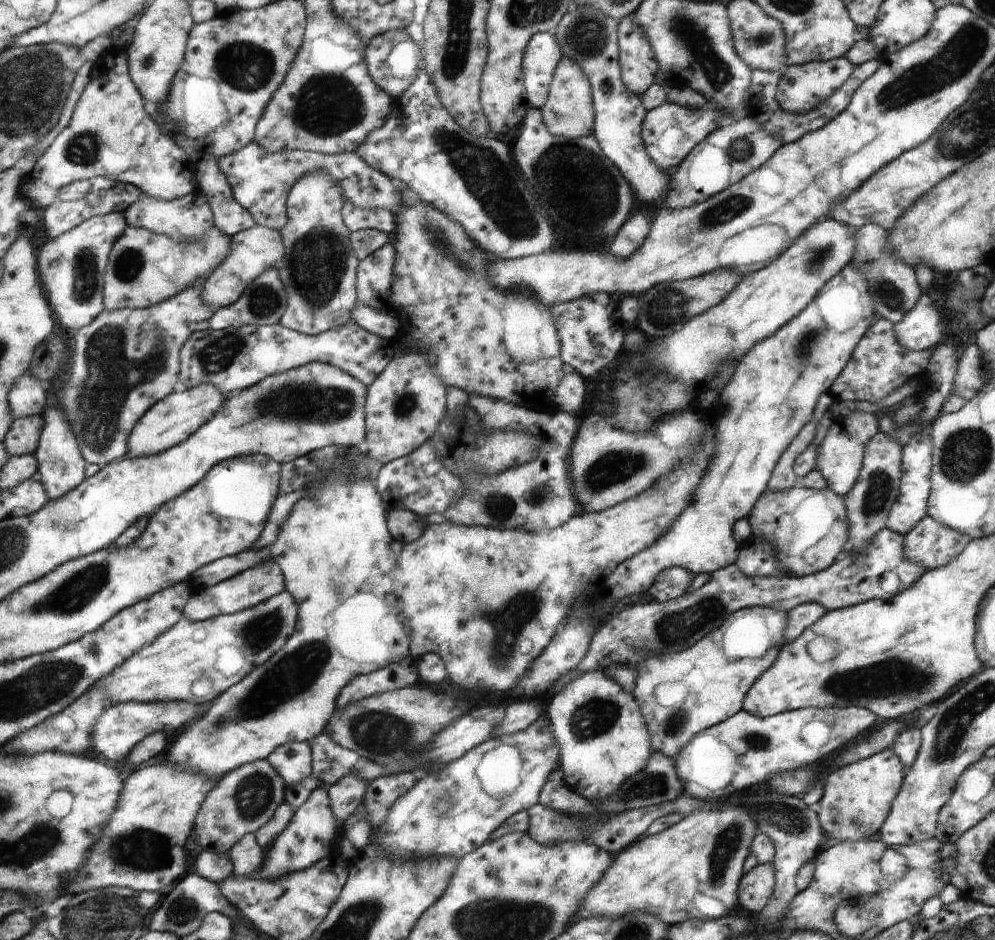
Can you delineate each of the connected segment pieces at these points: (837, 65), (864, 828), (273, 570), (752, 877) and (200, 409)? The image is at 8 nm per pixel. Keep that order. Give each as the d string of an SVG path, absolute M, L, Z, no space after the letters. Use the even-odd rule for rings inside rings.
M845 57L804 65L789 65L782 71L782 79L777 87L776 101L790 113L806 113L829 99L856 71L856 66Z
M890 748L829 773L817 813L826 837L854 842L872 838L892 811L900 784L904 784L905 770Z
M264 560L264 562L256 564L254 568L249 568L230 580L225 580L213 587L204 587L200 594L190 598L190 602L186 606L185 617L192 622L200 622L222 615L233 615L256 607L257 604L265 603L266 600L272 599L273 596L284 590L285 574L282 572L281 566L272 560Z
M772 863L758 864L741 880L738 890L741 905L751 911L762 911L773 897L776 868Z
M203 385L187 392L175 391L170 394L169 398L153 407L138 423L132 438L130 438L130 455L136 457L159 455L185 443L196 434L197 430L200 430L204 424L208 424L217 415L227 398L228 396L224 396L213 385Z

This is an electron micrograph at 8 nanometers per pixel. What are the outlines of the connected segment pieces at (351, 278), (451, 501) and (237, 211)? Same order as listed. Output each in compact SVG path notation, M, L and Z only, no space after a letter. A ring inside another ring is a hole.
M324 172L309 173L292 189L284 213L284 218L288 218L288 224L280 231L284 238L285 256L277 265L287 297L286 311L279 321L285 328L306 335L318 335L337 327L344 327L352 320L355 307L360 304L357 296L357 268L360 262L350 245L350 230L341 212L345 202L341 189Z
M427 442L408 456L382 465L374 482L387 508L406 508L420 517L446 513L463 496L465 489L460 478L447 472L441 461L436 460L433 447Z
M203 152L196 165L200 191L212 206L217 226L230 237L255 226L250 214L236 200L232 184L221 170L220 160L214 154Z

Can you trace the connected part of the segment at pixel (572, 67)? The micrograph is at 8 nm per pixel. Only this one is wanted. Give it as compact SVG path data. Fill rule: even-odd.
M562 57L553 75L553 81L549 87L548 102L541 109L546 129L553 136L566 139L579 139L587 135L593 135L593 127L596 123L596 108L593 105L592 84L580 64L570 57Z

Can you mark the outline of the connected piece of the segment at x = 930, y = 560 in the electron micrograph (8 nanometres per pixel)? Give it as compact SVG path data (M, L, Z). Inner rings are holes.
M926 516L905 536L907 557L926 571L953 562L971 542L968 536Z

